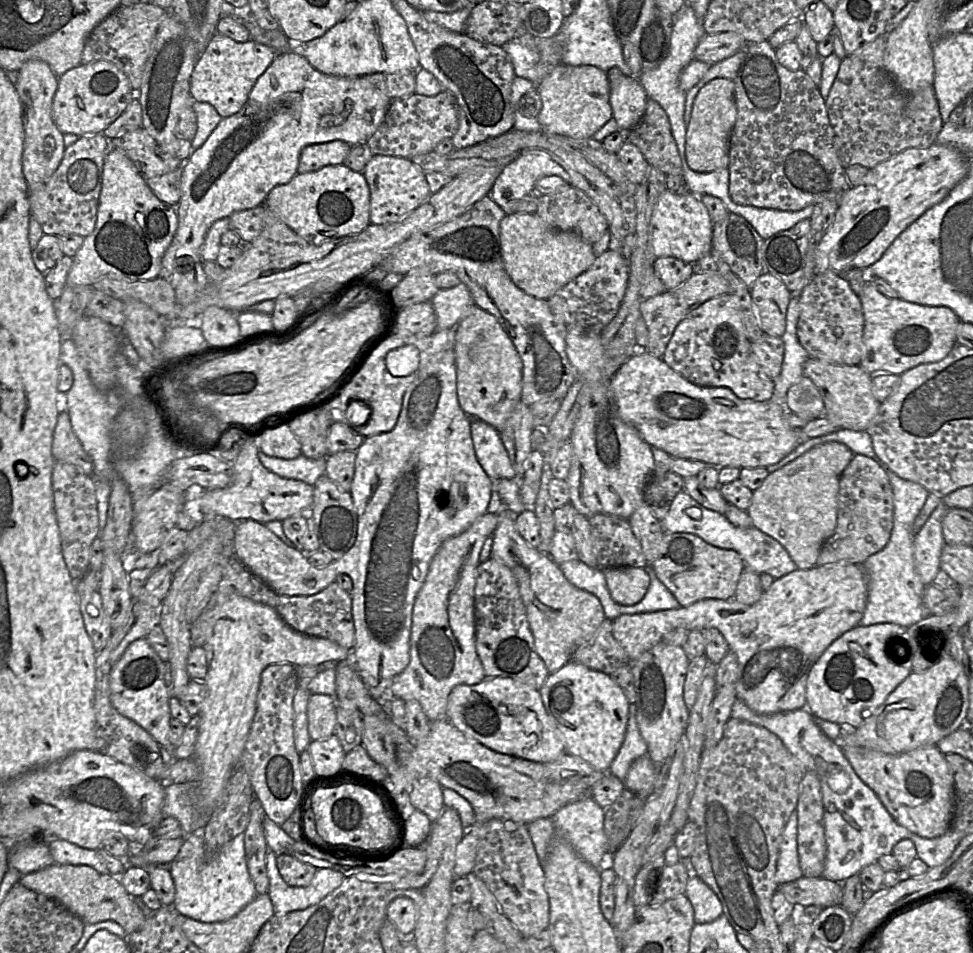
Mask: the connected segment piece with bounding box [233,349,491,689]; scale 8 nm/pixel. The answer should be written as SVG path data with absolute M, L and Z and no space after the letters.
M447 349L434 355L430 361L419 371L414 381L408 386L402 403L402 408L395 427L385 433L372 435L364 438L363 443L355 451L355 471L350 489L353 505L357 513L357 536L353 546L339 559L333 560L323 568L313 567L307 560L307 555L301 550L287 546L279 537L272 533L264 524L253 520L242 520L237 522L234 538L234 557L244 564L255 576L261 579L278 595L284 596L311 596L332 582L337 575L347 574L353 582L352 615L355 627L355 643L351 650L354 658L354 667L363 683L368 689L376 688L383 680L389 680L401 673L410 661L410 635L412 627L412 612L416 596L421 589L427 576L430 563L441 544L448 538L465 531L476 519L487 512L491 498L491 478L486 474L479 464L471 437L471 418L461 406L457 398L457 371L455 365L455 353L453 349Z

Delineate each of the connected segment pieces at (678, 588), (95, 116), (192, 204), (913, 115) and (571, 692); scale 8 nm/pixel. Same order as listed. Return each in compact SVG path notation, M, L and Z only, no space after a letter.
M666 533L661 552L652 563L658 579L671 591L682 607L705 599L734 599L746 563L734 550L715 547L692 533Z
M107 61L79 65L58 77L52 102L52 119L62 134L78 137L102 132L113 123L133 99L127 76Z
M290 51L277 54L272 64L256 81L246 104L231 117L222 119L204 145L192 151L183 165L181 197L175 208L178 225L165 251L158 277L170 283L170 277L185 256L202 261L200 249L209 228L217 220L238 211L262 205L276 186L289 183L298 173L301 150L312 144L335 140L351 146L365 143L383 121L391 99L369 82L365 76L341 77L317 71L301 55Z
M887 33L879 36L862 51L842 60L838 75L825 100L828 117L834 130L835 149L845 168L861 165L871 169L908 148L929 147L936 142L943 128L944 123L933 85L915 93L901 90L897 80L885 68L886 46Z
M570 660L549 674L539 692L547 713L564 740L566 752L584 759L598 770L609 771L625 739L629 718L629 701L620 686L610 675Z

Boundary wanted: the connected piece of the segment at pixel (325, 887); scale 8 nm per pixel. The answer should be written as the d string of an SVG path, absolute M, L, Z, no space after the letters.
M268 850L266 872L269 880L268 895L274 915L283 916L292 911L305 910L319 903L337 889L345 876L332 869L317 869L311 883L305 887L289 886L282 879L276 863L277 854Z

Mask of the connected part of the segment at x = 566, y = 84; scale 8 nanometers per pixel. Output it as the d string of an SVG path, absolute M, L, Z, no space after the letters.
M559 64L536 87L542 101L537 119L545 133L590 138L613 117L608 74L598 67Z

